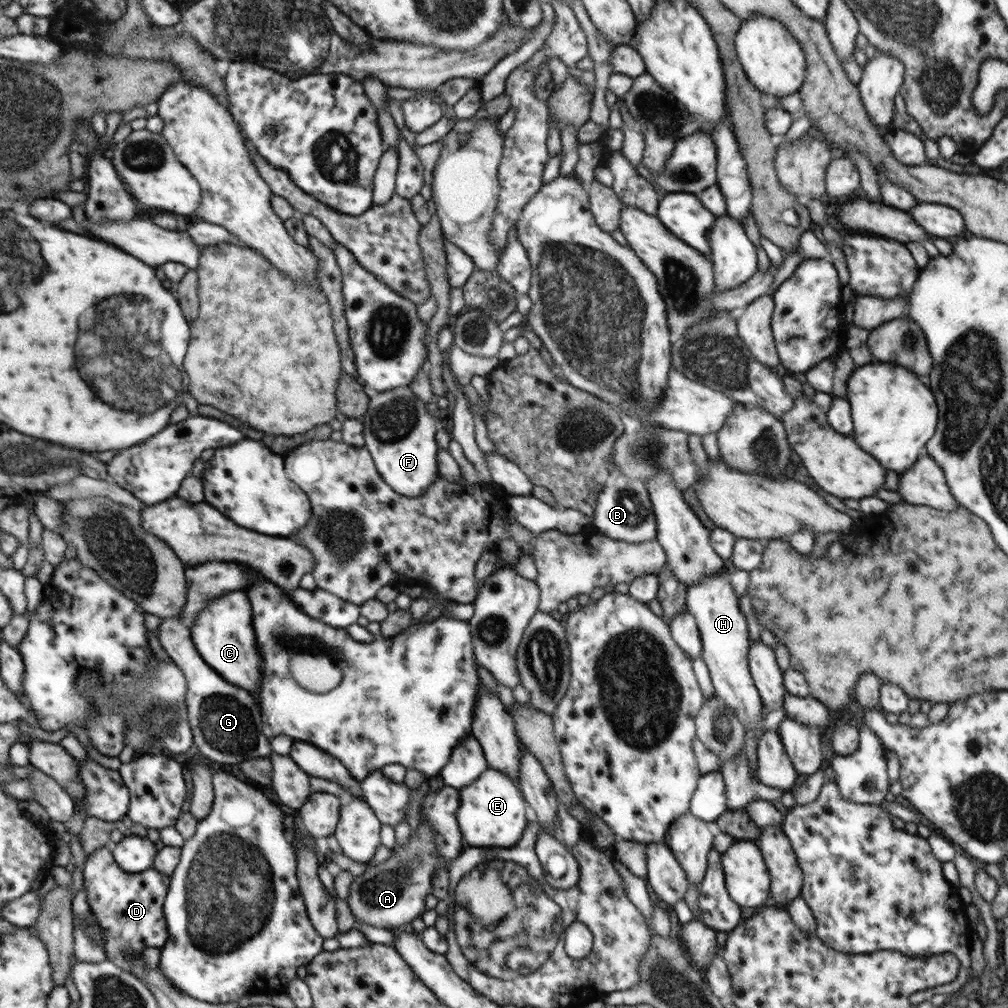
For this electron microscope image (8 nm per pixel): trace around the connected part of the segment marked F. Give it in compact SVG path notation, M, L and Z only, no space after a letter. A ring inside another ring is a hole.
M409 386L376 391L370 393L368 410L360 419L363 421L366 450L370 452L384 483L408 498L426 493L439 474L436 460L439 448L434 436L442 426L427 409L426 402L416 398Z

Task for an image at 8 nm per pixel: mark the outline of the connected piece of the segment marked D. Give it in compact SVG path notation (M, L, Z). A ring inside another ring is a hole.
M111 845L97 848L92 854L87 855L83 869L84 890L88 897L88 904L91 912L96 916L98 922L102 925L106 941L104 941L107 961L118 966L122 972L132 970L132 965L128 963L128 953L140 953L150 947L159 947L162 949L167 945L170 937L170 928L167 926L166 912L163 905L166 904L167 892L170 888L171 877L156 869L145 870L143 873L124 871L119 863L115 861Z

